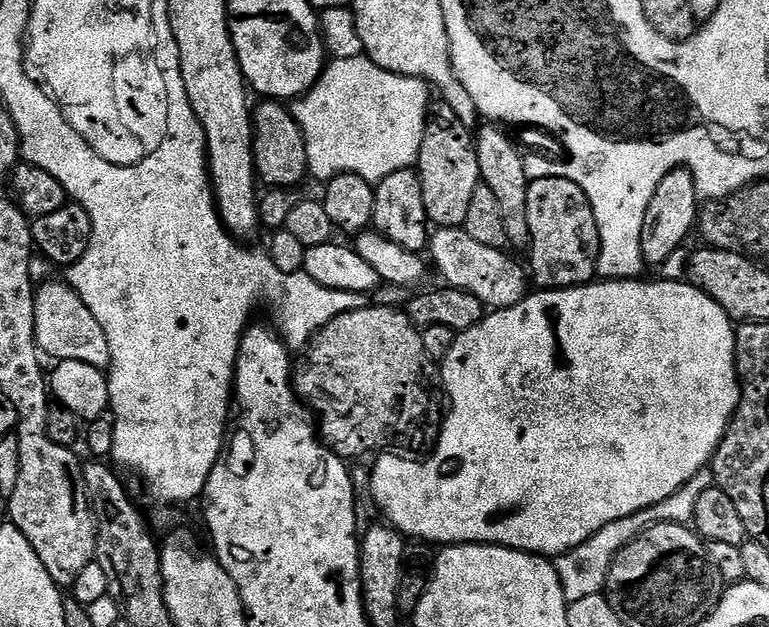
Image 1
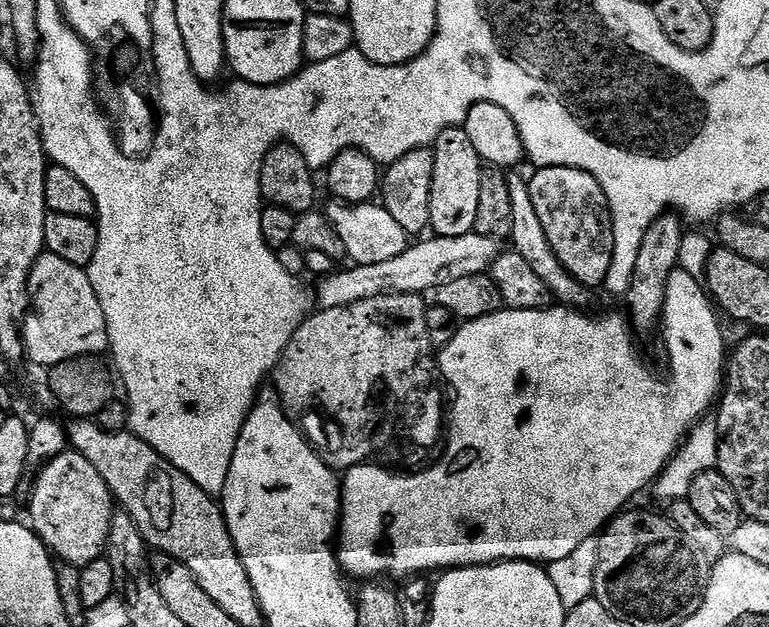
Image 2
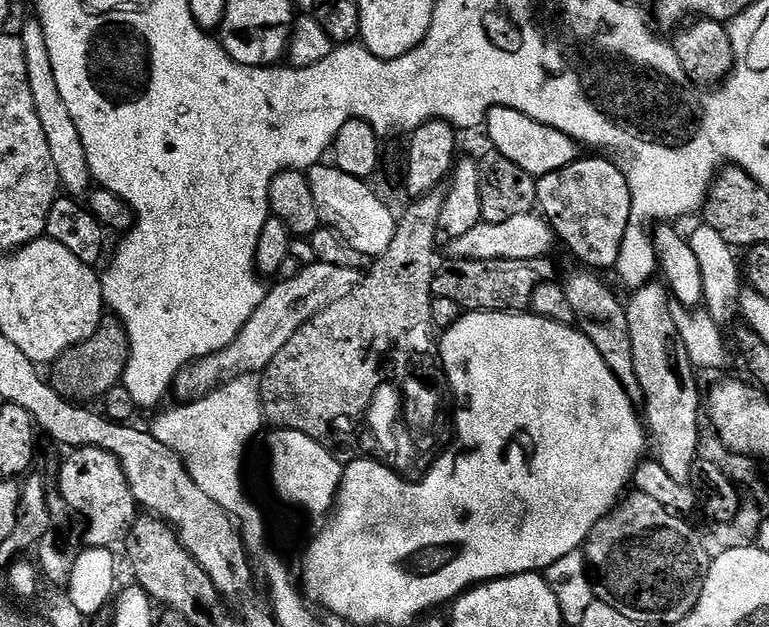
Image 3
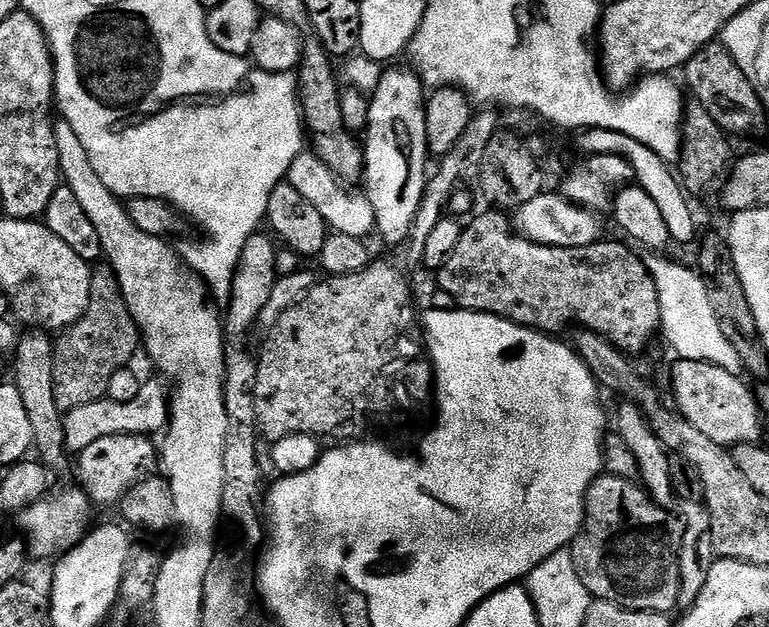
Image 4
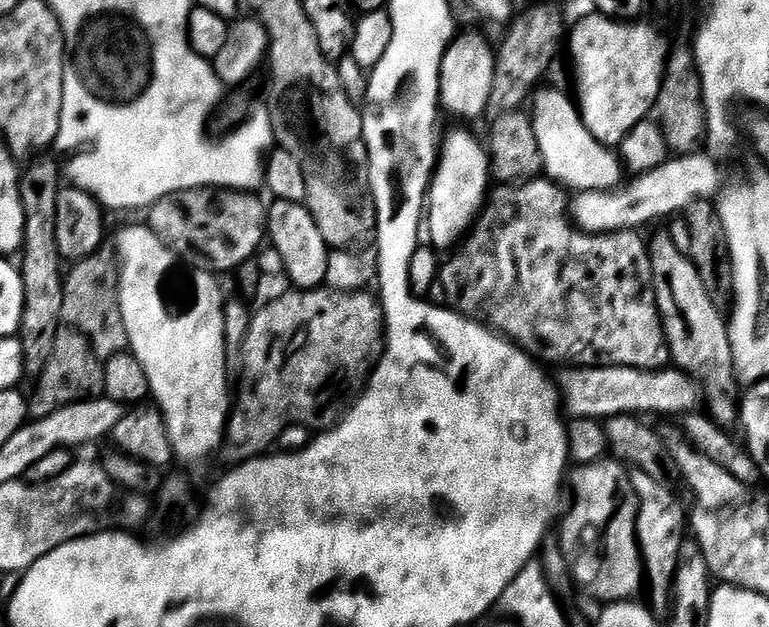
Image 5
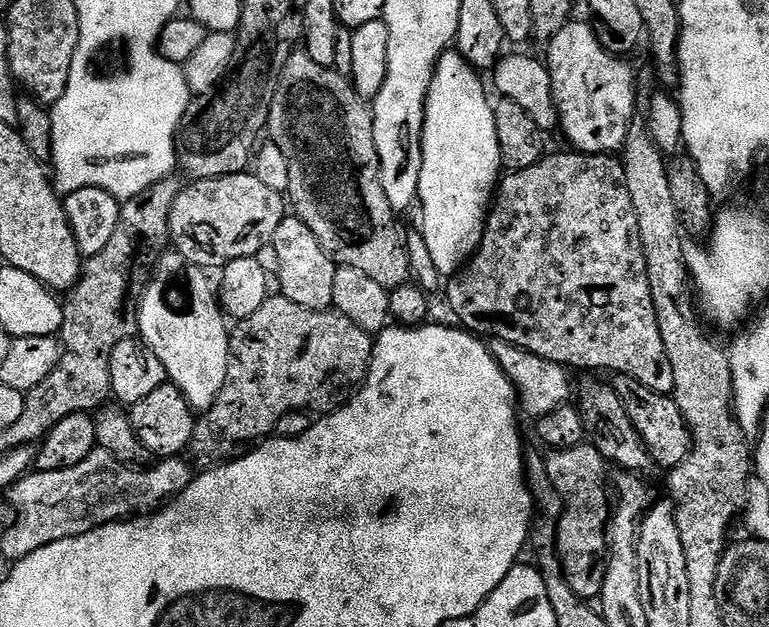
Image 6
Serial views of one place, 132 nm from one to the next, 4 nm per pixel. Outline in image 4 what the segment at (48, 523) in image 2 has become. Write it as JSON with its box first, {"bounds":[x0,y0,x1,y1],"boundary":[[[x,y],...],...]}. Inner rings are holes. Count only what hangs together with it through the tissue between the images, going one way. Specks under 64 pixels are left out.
{"bounds":[78,434,158,505],"boundary":[[[118,434],[110,438],[98,438],[86,446],[78,454],[80,460],[80,480],[85,492],[92,497],[97,505],[119,505],[124,496],[135,489],[140,480],[153,475],[158,468],[158,448],[152,445],[153,441],[147,436],[134,434]]]}

